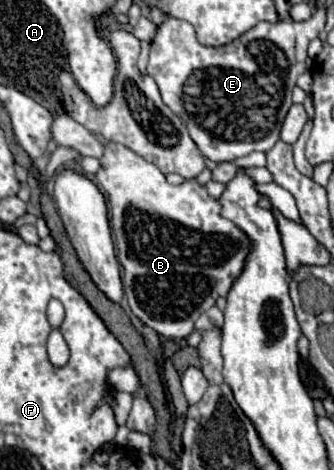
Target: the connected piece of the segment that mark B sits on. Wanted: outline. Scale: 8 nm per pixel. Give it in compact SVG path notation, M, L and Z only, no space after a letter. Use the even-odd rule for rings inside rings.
M109 143L105 147L105 155L101 157L101 169L95 177L97 185L105 189L109 199L111 229L117 243L117 259L125 269L123 289L131 311L159 335L167 339L185 339L195 329L199 315L211 309L217 297L227 297L233 281L245 267L249 239L245 233L241 233L241 229L237 229L237 225L233 225L233 221L221 217L219 199L213 199L205 185L199 185L197 179L185 177L185 183L171 185L167 183L167 175L179 173L163 173L153 163L147 163L143 157L135 155L131 149Z

